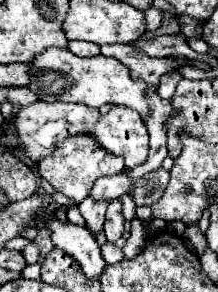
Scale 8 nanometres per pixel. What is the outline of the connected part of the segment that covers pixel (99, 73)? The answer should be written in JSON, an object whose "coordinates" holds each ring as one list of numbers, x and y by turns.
{"coordinates":[[51,47,49,51,45,51,45,55,39,55,31,65,33,65,33,83,29,83,29,89,37,91,37,95,41,95,43,101,49,101,49,103,51,101,83,103,83,105,95,107,95,109,109,103,109,105,117,105,117,107,135,109,141,115,145,127,149,129,149,135,151,135,151,141,155,143,155,147,149,149,149,159,139,169,129,171,133,183,137,179,141,179,145,173,161,167,161,161,167,157,167,127,165,125,179,111,175,111,171,107,171,101,159,97,157,87,147,85,147,83,137,81,137,79,131,79,129,69,113,57,97,55,93,59,85,59,85,57,73,55,69,49]]}

